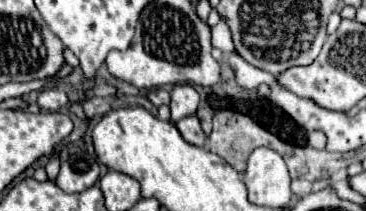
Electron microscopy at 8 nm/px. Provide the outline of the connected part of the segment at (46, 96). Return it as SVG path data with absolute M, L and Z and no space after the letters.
M59 88L41 90L39 98L37 98L37 104L39 104L41 110L61 110L67 102L69 102L67 94L63 90L59 90Z

